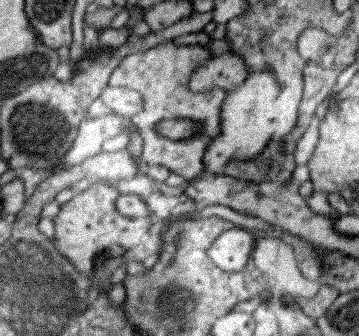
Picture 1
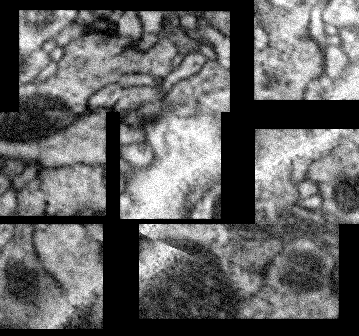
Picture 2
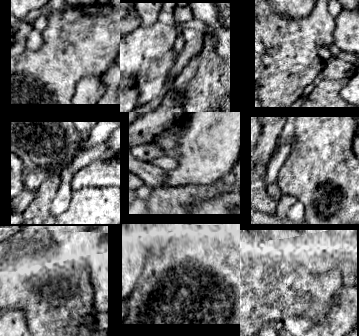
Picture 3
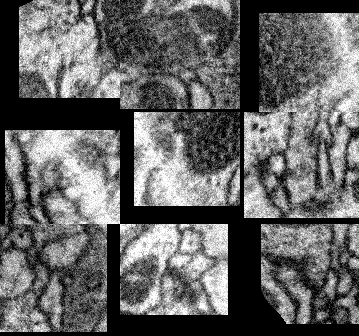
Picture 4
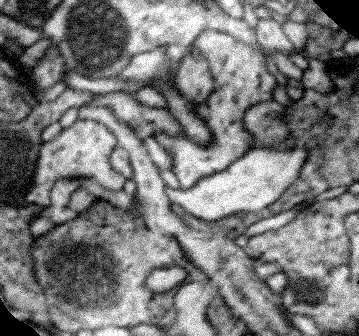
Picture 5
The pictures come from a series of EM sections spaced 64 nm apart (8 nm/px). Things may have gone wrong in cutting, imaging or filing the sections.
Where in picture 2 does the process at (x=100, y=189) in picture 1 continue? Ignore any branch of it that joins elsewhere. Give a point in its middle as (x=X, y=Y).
(x=70, y=251)

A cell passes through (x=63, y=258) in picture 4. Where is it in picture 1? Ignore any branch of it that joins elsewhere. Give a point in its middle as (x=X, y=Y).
(x=125, y=103)

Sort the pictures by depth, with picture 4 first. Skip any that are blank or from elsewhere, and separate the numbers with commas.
4, 2, 3, 5, 1

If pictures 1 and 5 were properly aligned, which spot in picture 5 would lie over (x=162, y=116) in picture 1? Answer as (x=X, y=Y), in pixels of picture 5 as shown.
(x=207, y=122)

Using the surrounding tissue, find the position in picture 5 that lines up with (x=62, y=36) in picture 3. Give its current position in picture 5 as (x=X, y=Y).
(x=176, y=0)

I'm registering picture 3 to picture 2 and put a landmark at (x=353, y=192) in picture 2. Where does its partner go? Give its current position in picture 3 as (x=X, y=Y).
(x=327, y=197)

